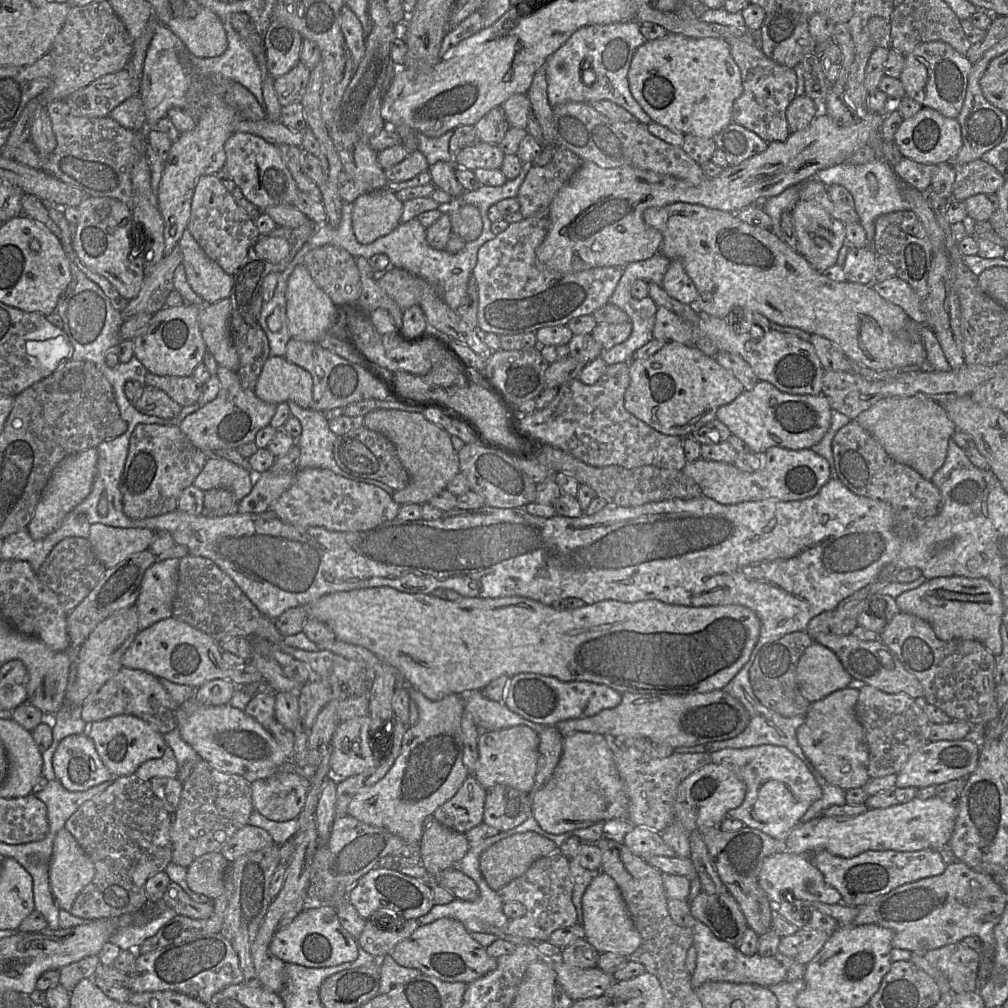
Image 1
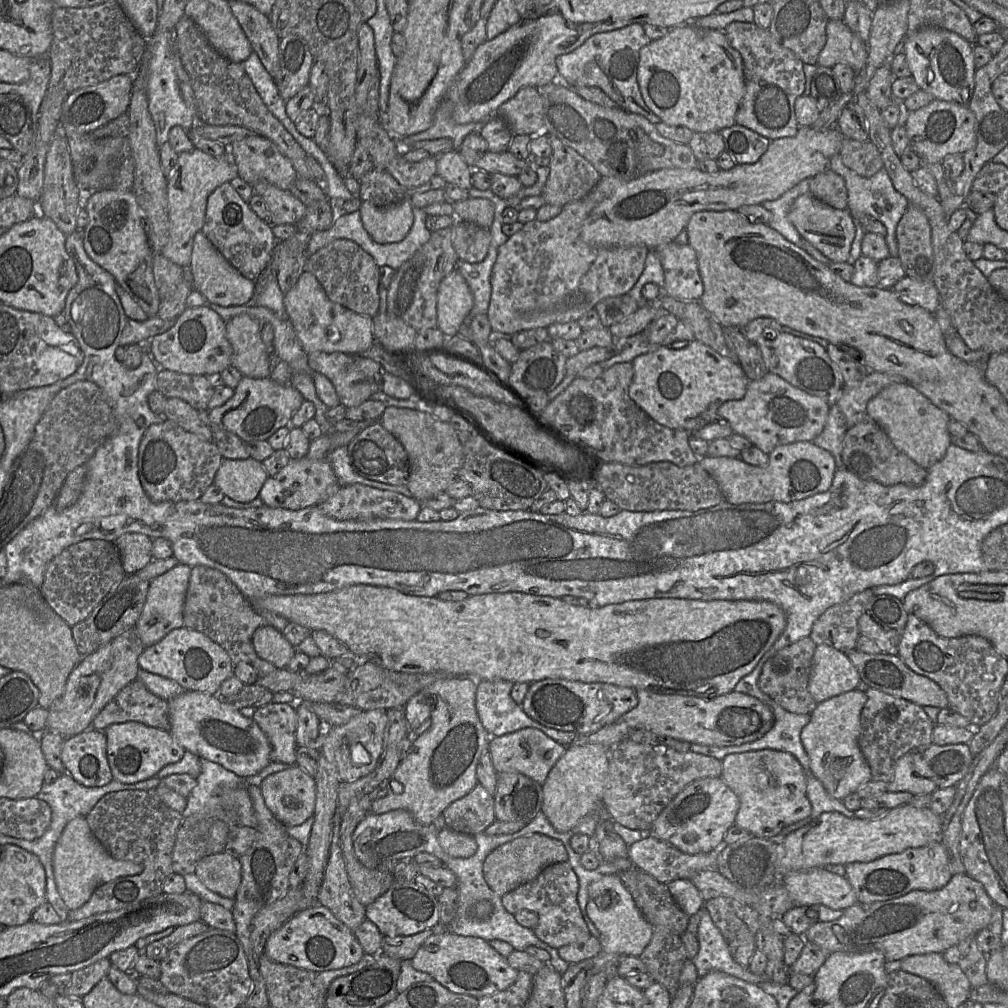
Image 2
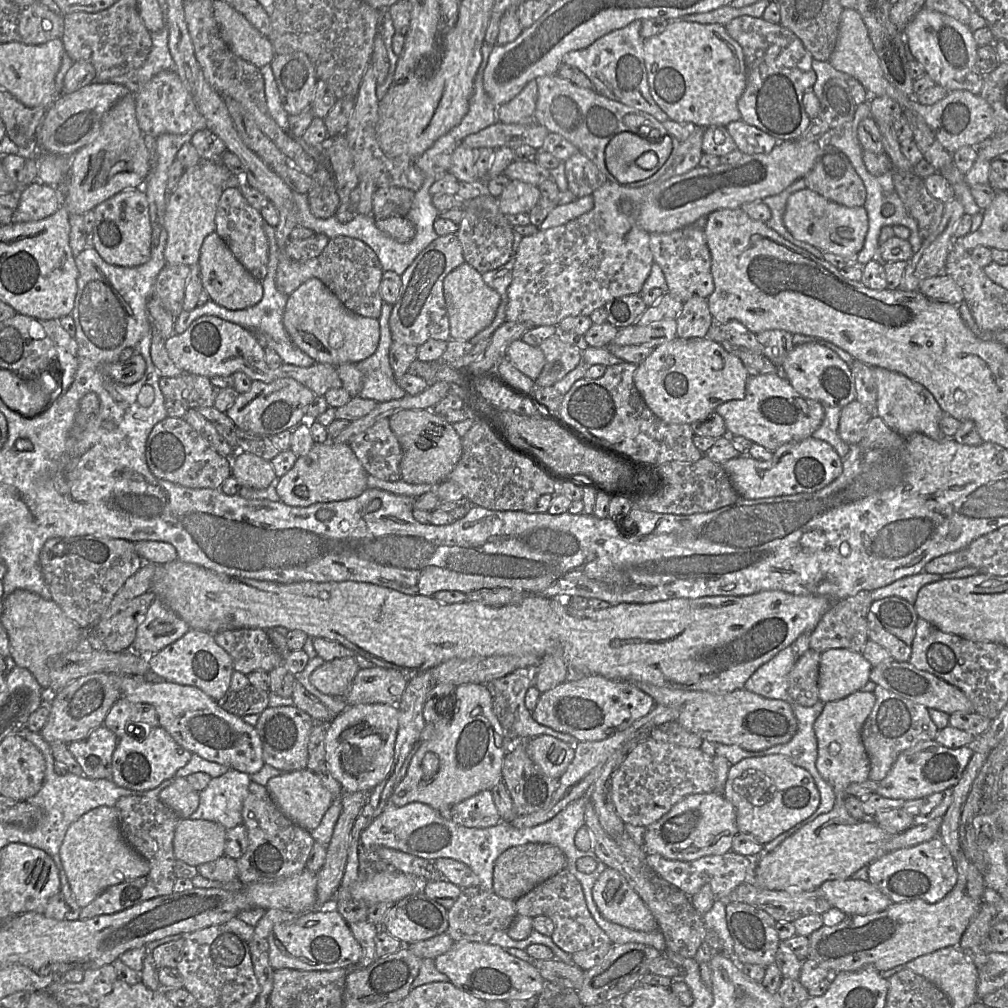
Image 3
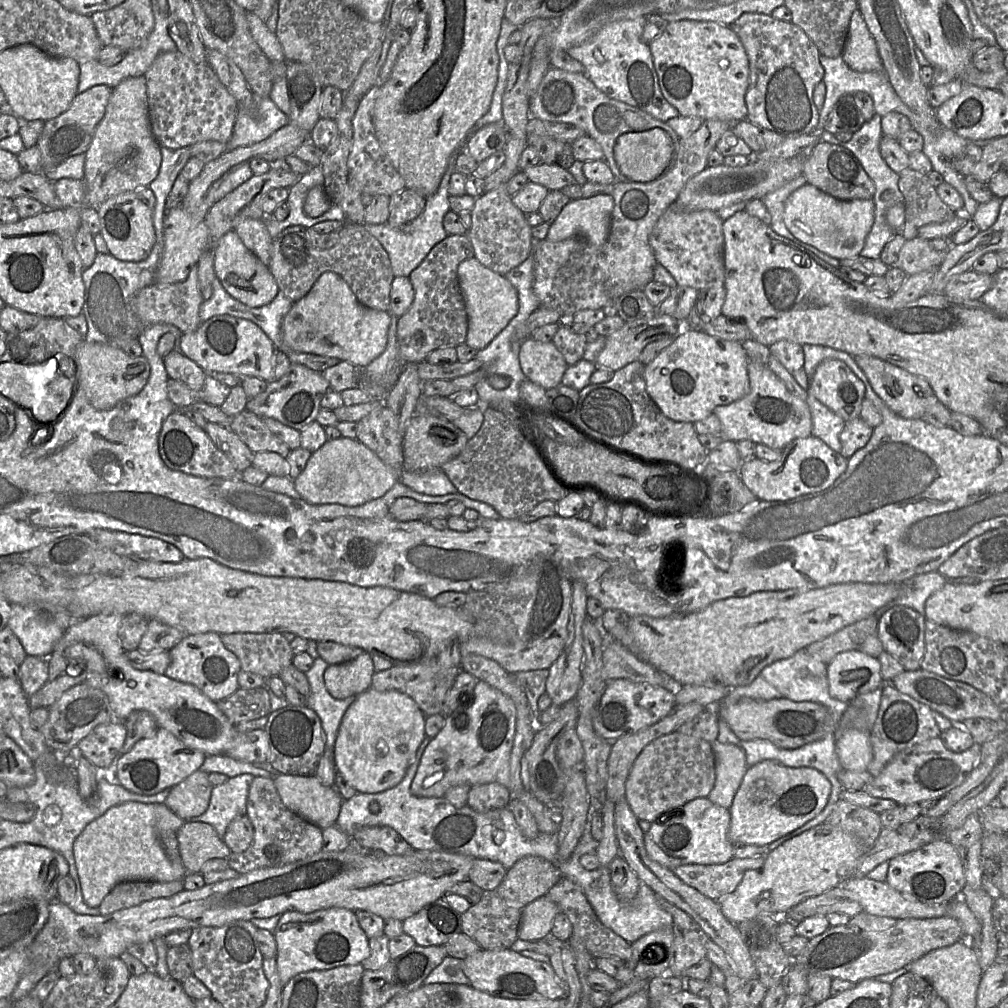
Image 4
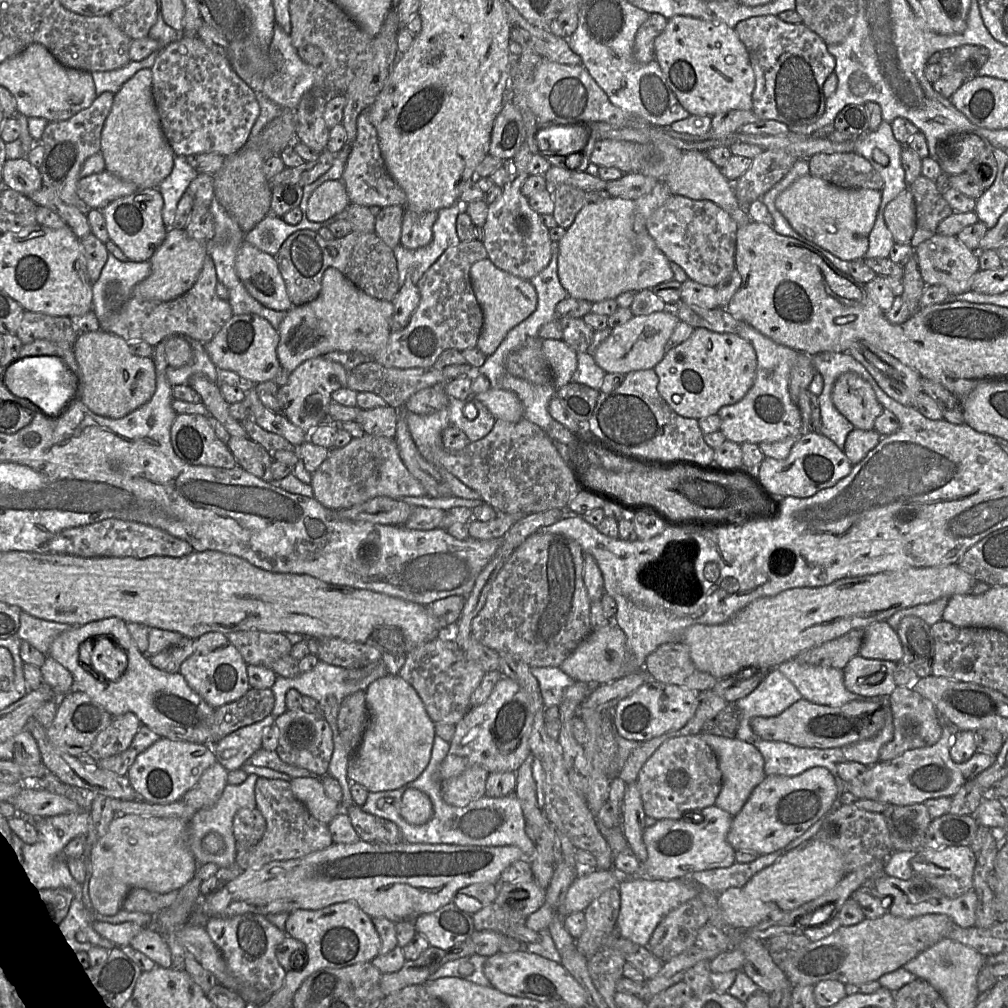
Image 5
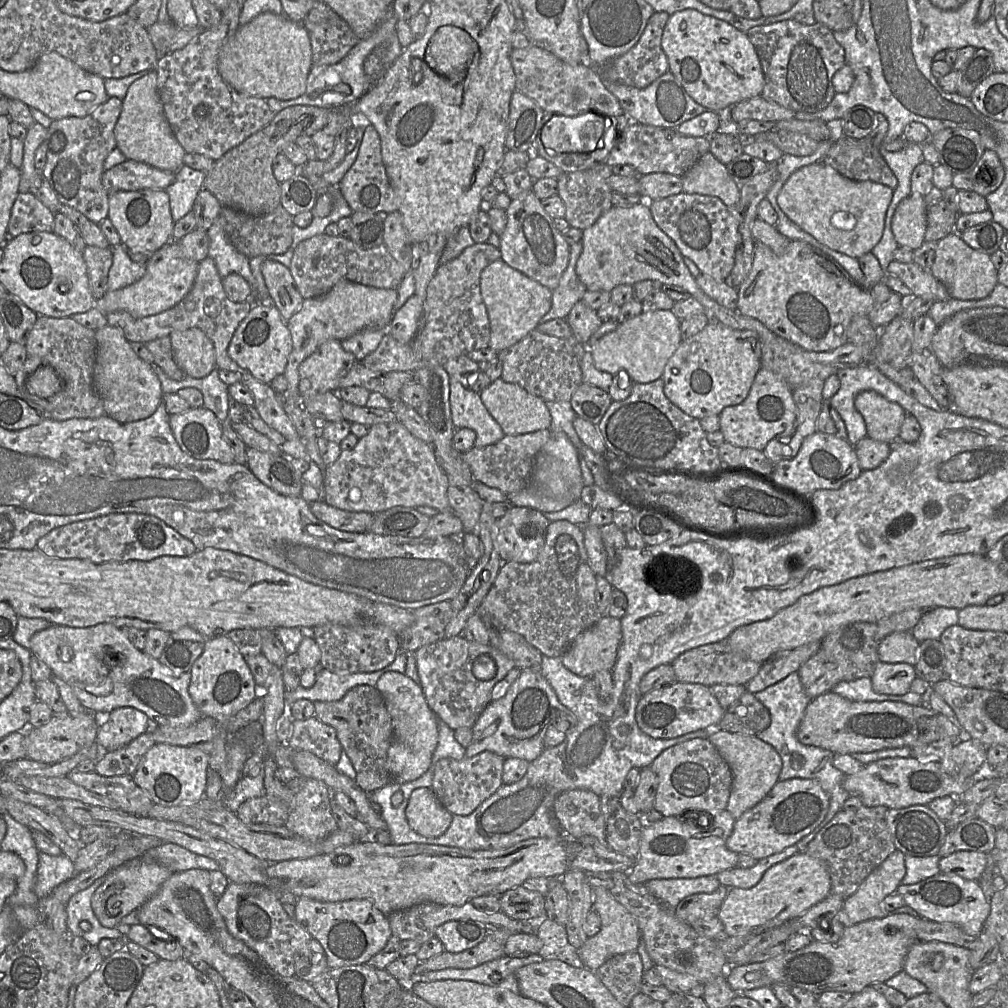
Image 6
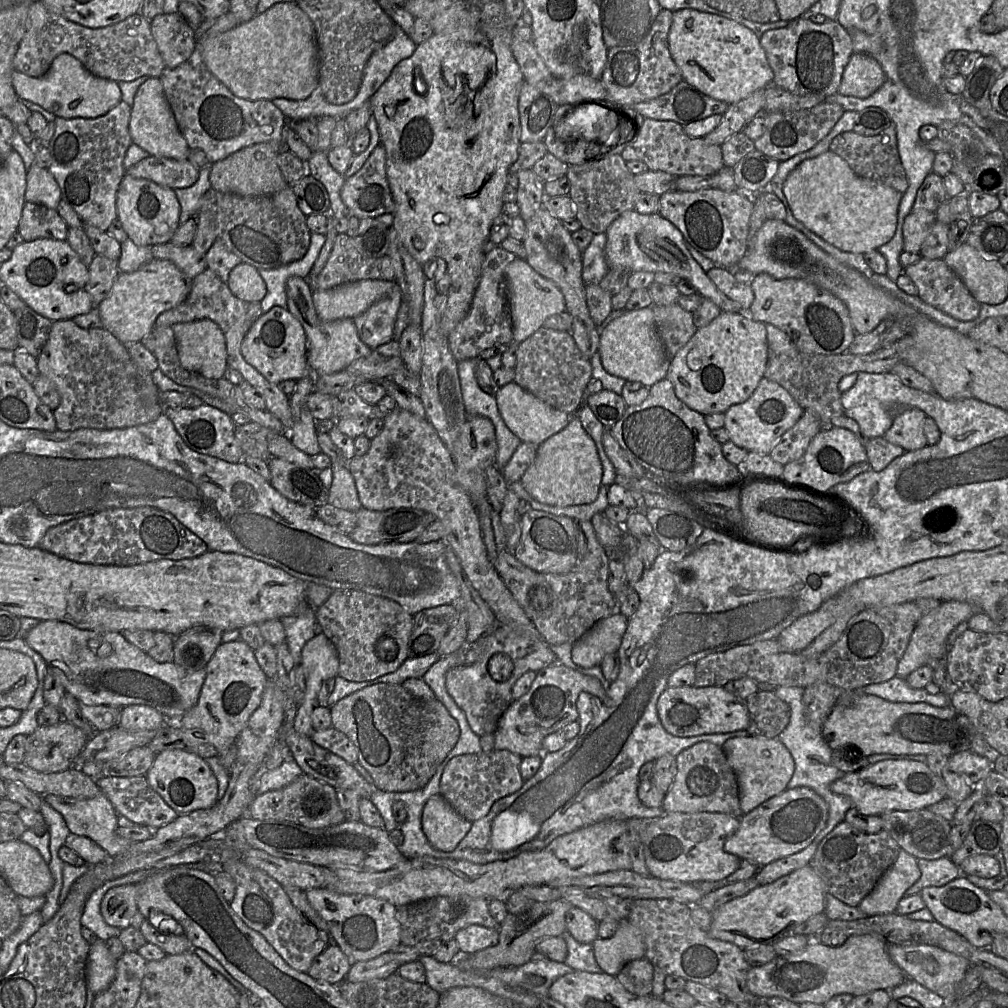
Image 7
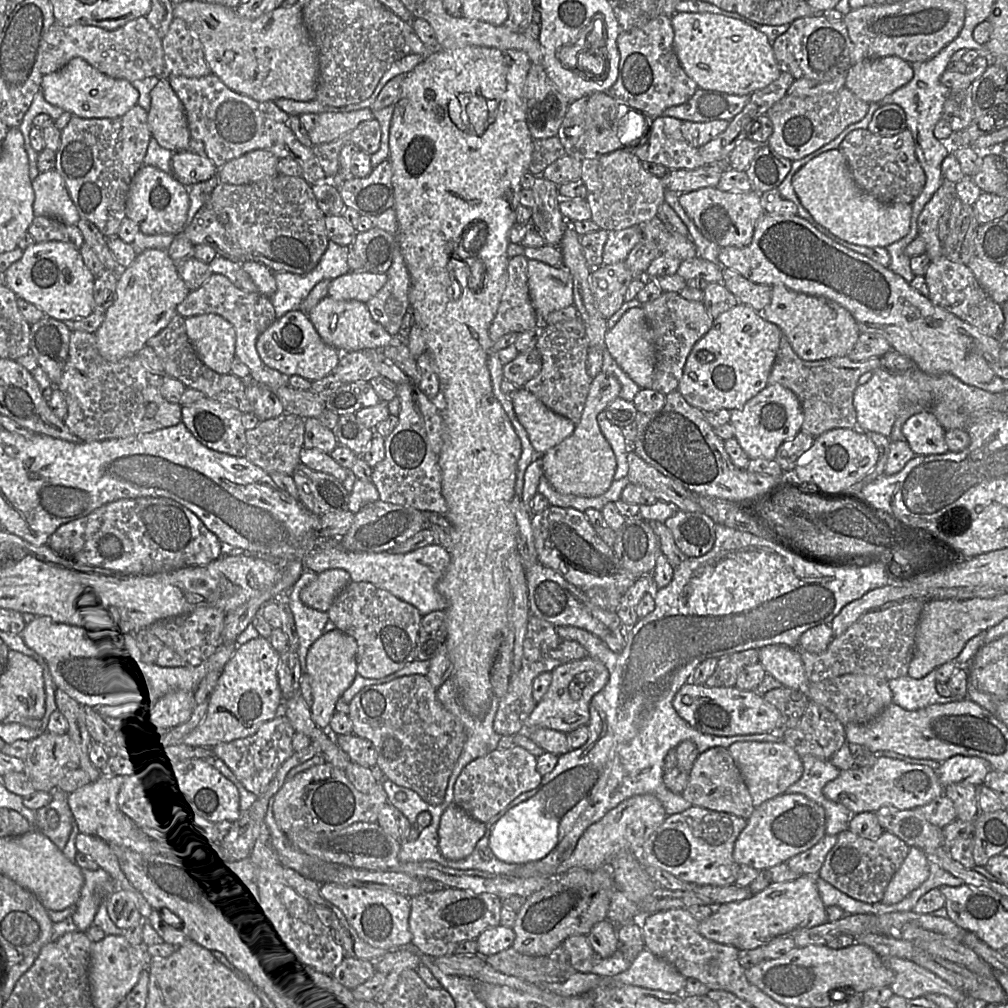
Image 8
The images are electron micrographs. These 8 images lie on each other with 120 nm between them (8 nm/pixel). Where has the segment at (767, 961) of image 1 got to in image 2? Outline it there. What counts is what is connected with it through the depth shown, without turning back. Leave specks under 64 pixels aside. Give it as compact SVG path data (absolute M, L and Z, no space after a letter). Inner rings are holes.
M705 908L698 925L698 942L699 951L693 962L687 960L683 965L680 985L691 984L694 987L699 978L711 971L721 971L758 985L770 981L766 973L754 974L734 960L728 943Z

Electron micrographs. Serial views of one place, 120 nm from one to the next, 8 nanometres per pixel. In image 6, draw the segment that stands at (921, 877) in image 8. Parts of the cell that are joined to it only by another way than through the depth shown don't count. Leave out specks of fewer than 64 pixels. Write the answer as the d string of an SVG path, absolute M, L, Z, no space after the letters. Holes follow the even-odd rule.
M896 849L866 877L855 893L844 900L842 909L837 913L837 917L844 919L845 927L870 919L886 917L890 913L882 909L882 902L886 896L896 892L898 886L902 884L905 874L905 854Z

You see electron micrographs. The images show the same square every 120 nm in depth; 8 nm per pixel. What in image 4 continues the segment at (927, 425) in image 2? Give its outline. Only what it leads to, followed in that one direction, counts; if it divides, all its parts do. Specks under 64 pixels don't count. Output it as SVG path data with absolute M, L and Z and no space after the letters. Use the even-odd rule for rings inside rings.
M868 355L853 357L867 376L875 393L898 416L905 419L922 419L927 409L939 401L929 382L922 376L912 374L899 366L876 357Z

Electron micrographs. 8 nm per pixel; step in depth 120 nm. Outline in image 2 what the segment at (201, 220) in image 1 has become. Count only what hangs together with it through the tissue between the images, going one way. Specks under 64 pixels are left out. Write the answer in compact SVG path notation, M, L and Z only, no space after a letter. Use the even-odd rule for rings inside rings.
M229 182L216 188L209 196L201 232L234 268L254 281L271 262L278 242L271 225L258 217Z

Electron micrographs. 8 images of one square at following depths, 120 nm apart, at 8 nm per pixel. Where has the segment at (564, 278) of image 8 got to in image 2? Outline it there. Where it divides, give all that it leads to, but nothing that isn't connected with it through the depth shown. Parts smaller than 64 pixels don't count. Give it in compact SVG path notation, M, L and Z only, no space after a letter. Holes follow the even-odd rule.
M452 270L440 282L437 291L437 327L446 337L458 335L474 305L472 292L457 270Z

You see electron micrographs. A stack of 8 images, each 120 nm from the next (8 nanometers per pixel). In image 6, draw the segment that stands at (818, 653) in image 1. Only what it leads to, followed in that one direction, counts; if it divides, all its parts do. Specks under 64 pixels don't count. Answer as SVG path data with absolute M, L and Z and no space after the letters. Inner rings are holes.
M879 662L870 677L875 692L886 695L904 695L910 691L916 678L914 666L905 663Z

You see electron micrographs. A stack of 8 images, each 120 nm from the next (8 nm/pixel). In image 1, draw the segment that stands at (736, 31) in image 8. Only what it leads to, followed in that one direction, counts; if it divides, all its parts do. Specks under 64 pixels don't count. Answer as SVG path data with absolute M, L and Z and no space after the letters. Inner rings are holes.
M668 32L663 38L647 40L633 55L628 71L629 87L633 97L650 116L661 124L684 135L714 138L732 123L732 107L743 92L741 72L732 57L730 45L719 38L689 38Z

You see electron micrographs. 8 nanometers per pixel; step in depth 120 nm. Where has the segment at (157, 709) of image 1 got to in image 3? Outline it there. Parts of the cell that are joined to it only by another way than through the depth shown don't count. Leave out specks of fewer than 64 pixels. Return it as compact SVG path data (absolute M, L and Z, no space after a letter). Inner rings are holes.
M120 697L110 708L107 713L103 725L117 735L118 738L123 737L131 731L132 726L139 726L131 733L136 736L135 731L139 731L136 737L141 737L145 734L144 730L149 727L160 726L159 718L156 709L148 703L131 702L124 697Z

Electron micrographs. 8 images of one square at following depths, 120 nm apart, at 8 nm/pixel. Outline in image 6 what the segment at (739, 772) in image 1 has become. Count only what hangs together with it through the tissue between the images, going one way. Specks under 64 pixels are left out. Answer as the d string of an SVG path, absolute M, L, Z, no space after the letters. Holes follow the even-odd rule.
M802 778L779 780L759 803L735 819L726 847L757 860L777 854L814 830L823 821L828 808L829 796L818 781Z

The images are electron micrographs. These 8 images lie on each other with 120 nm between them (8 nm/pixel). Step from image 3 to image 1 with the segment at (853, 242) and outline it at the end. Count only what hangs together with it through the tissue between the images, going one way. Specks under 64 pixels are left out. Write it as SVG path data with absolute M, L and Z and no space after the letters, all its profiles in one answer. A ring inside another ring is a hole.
M799 200L792 209L791 216L797 235L797 251L820 272L835 265L839 251L846 242L845 223L832 217L813 201Z

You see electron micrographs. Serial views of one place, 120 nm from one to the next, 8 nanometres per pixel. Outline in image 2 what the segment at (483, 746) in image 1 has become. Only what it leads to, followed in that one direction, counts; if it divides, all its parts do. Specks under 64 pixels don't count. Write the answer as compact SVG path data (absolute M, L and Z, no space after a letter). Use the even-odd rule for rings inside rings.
M523 728L521 730L517 730L502 736L493 736L489 741L489 755L493 767L498 774L501 772L518 772L540 784L544 783L550 770L558 761L558 759L563 755L565 750L565 745L556 742L536 728Z

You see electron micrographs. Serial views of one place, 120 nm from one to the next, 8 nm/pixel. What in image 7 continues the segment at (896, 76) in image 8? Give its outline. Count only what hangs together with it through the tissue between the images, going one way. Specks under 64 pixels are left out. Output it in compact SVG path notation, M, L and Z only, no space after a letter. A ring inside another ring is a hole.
M853 53L844 69L838 93L867 98L876 92L885 80L886 76L878 61L867 54Z

